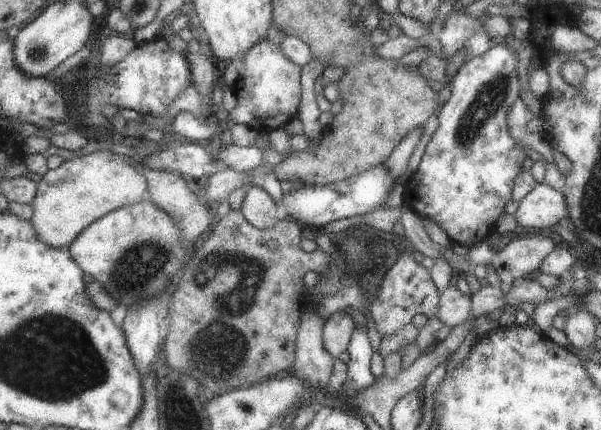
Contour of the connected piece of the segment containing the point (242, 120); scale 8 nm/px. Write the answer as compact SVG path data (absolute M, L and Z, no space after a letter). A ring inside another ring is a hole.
M263 37L245 51L245 55L237 60L237 64L238 76L232 87L235 107L228 111L225 126L241 124L265 134L271 129L282 127L294 117L301 101L301 68L289 63L281 55L279 46L273 45L268 38Z

